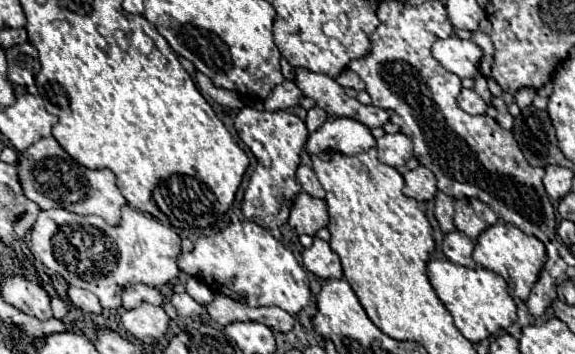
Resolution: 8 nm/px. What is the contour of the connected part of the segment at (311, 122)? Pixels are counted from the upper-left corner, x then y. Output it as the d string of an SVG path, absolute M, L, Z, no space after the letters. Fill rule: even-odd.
M314 106L314 108L310 108L308 110L308 116L306 116L306 128L310 130L310 132L314 132L316 128L320 128L324 122L326 122L326 112L322 110L322 108L318 108L318 106Z

